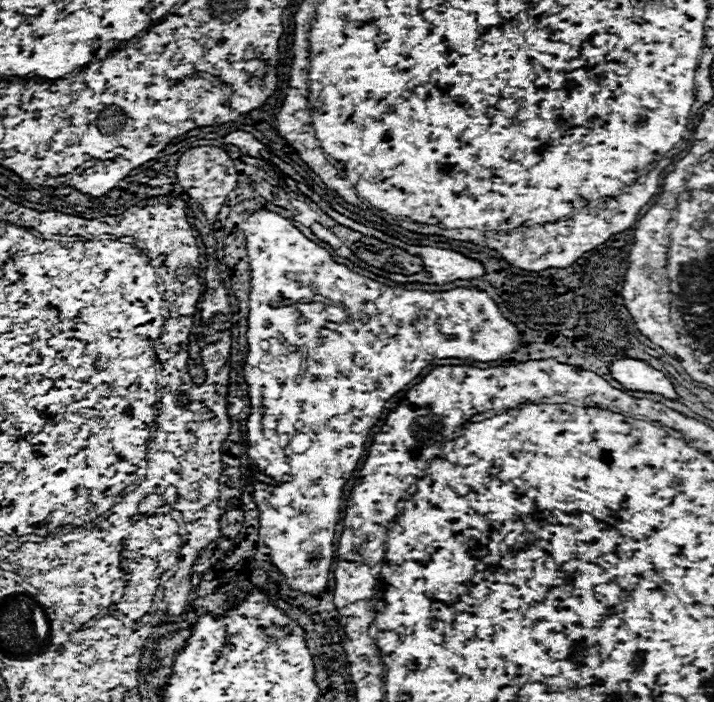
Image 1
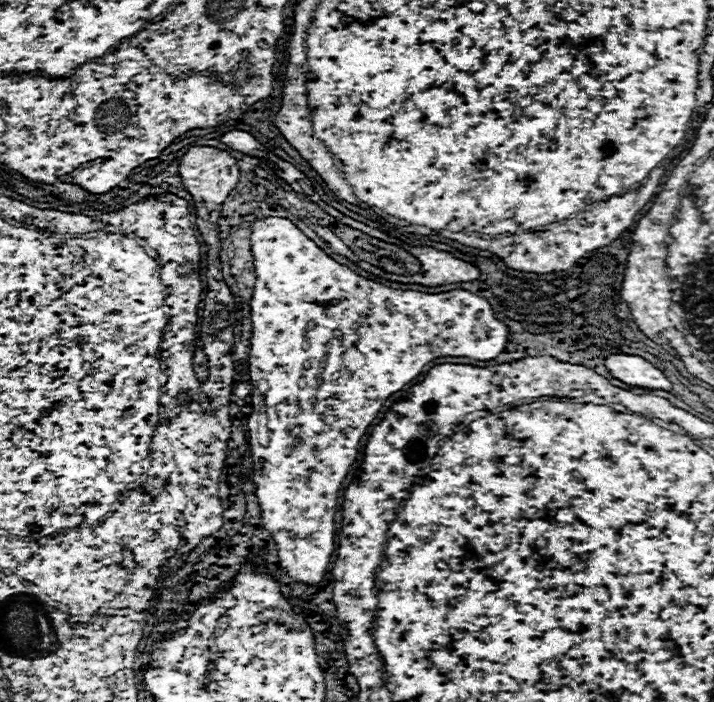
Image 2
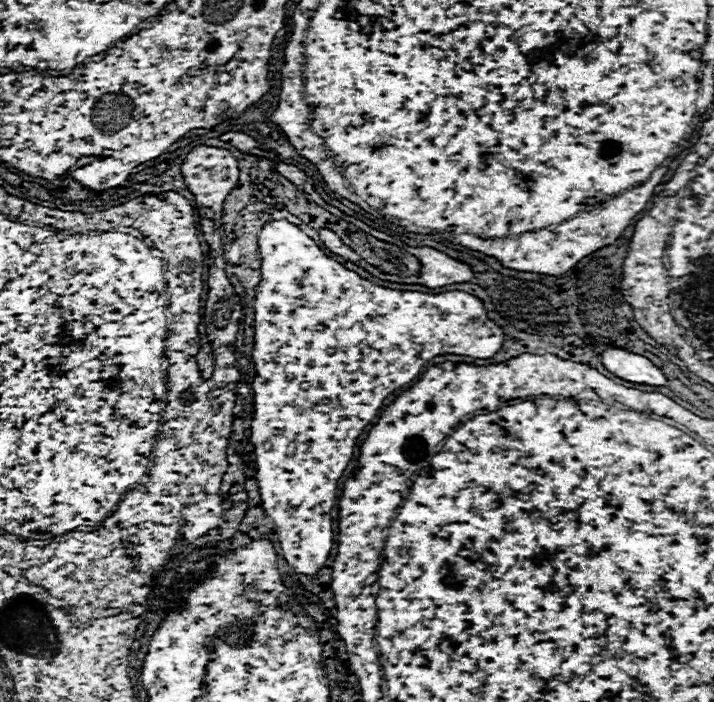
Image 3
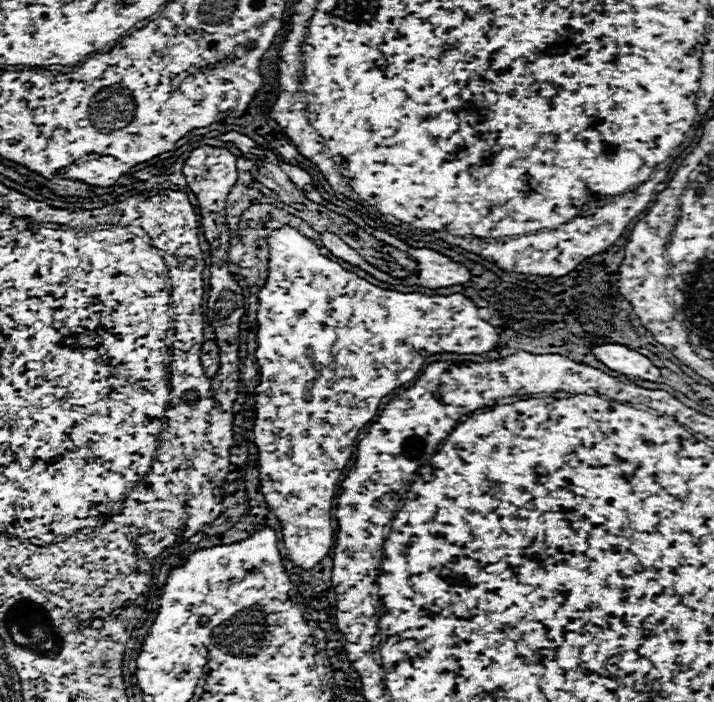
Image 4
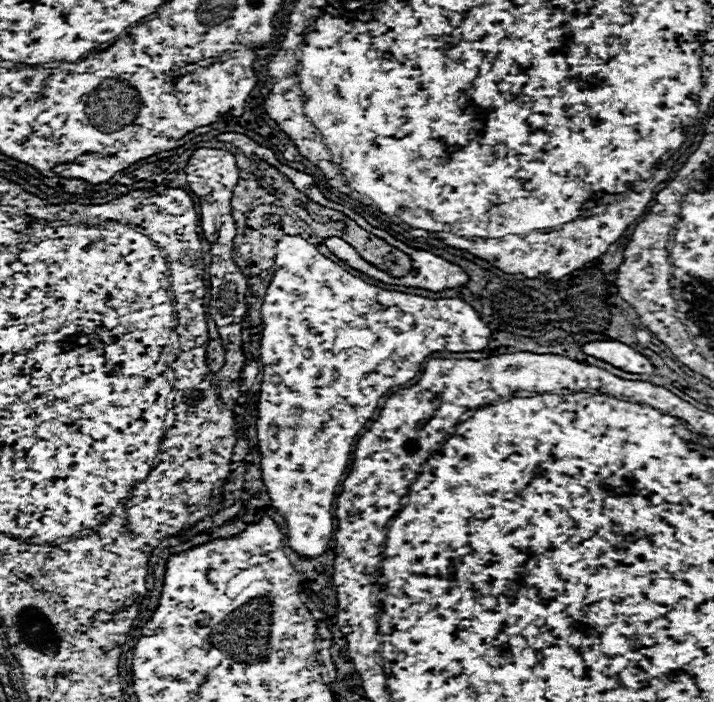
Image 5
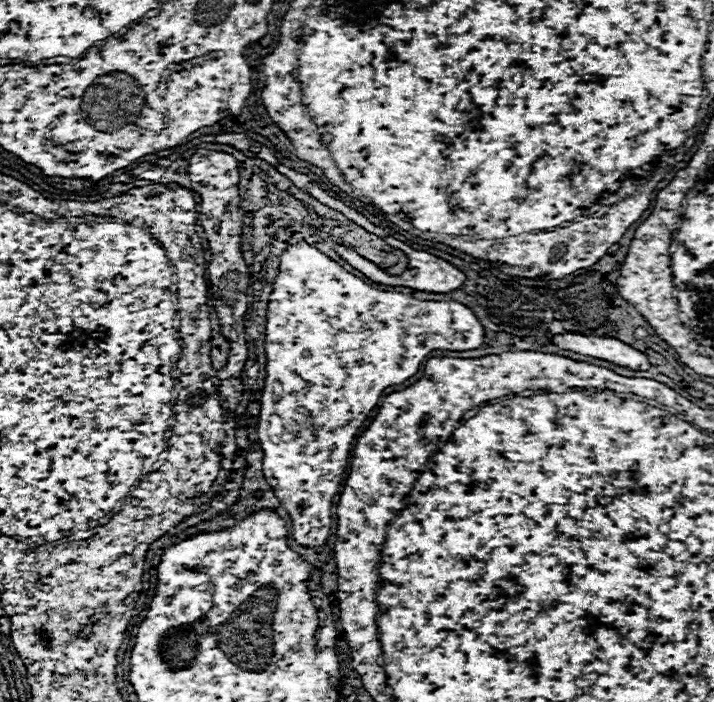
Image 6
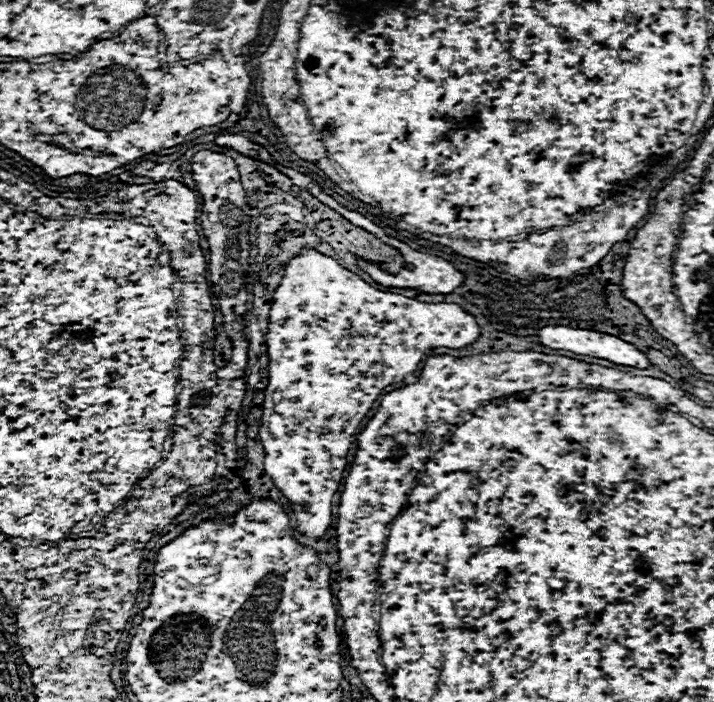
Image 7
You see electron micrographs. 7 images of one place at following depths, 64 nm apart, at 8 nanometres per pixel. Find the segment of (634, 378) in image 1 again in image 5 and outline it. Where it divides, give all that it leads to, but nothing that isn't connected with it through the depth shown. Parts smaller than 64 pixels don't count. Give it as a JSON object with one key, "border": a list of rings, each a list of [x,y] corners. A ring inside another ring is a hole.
{"border":[[[600,340],[600,342],[584,342],[580,344],[582,352],[588,356],[594,356],[598,360],[604,360],[624,372],[634,374],[652,374],[654,366],[646,356],[630,348],[628,344],[622,344],[618,340]]]}

